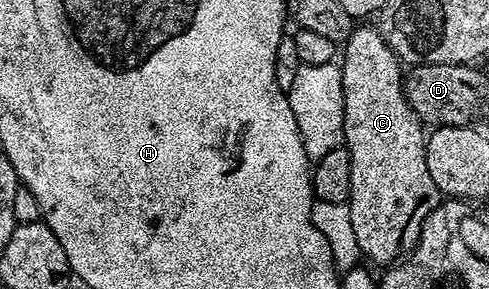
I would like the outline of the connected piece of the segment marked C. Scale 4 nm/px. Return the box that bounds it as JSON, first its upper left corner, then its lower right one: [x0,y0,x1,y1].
[341,26,442,265]

